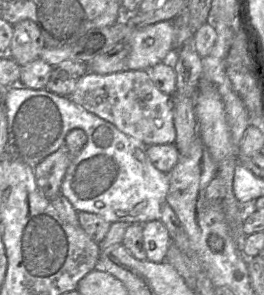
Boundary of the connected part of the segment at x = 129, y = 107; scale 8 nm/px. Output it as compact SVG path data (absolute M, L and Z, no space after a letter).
M124 70L111 74L87 72L77 82L73 93L68 96L72 102L85 110L113 123L120 131L132 136L146 145L175 143L174 97L156 87L149 70Z

